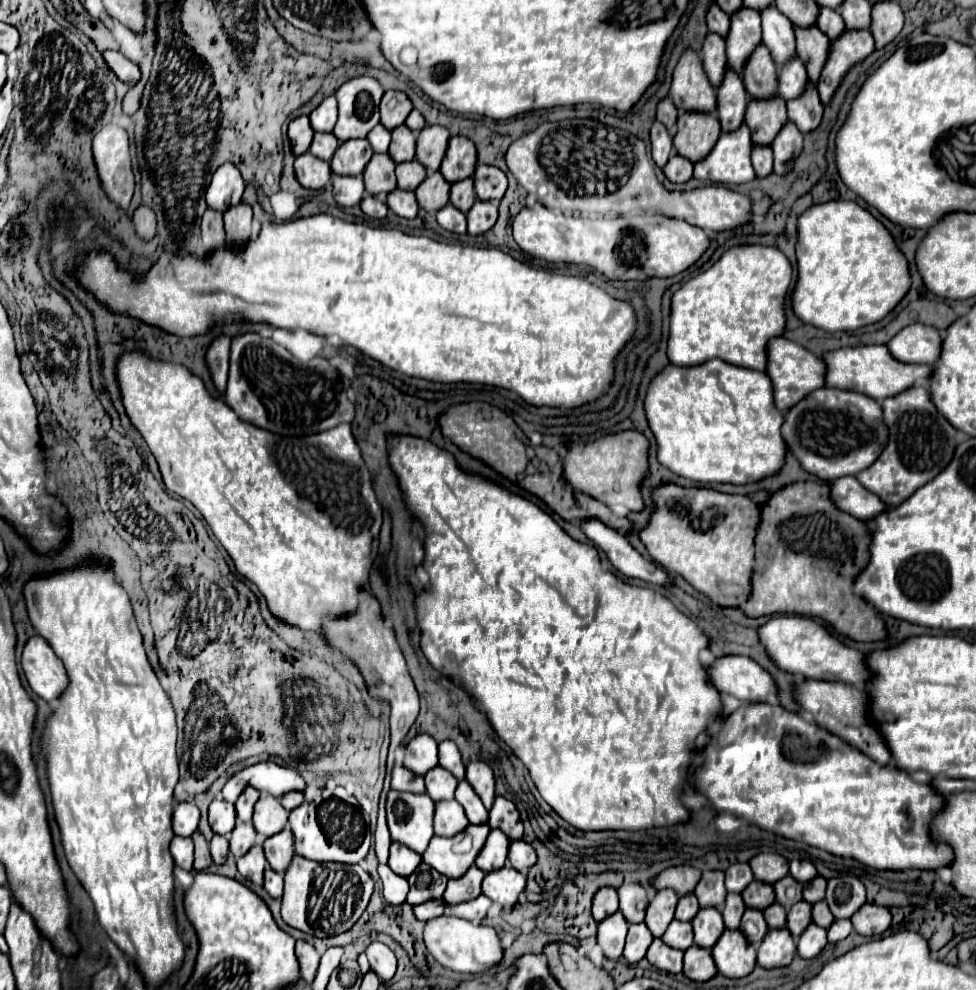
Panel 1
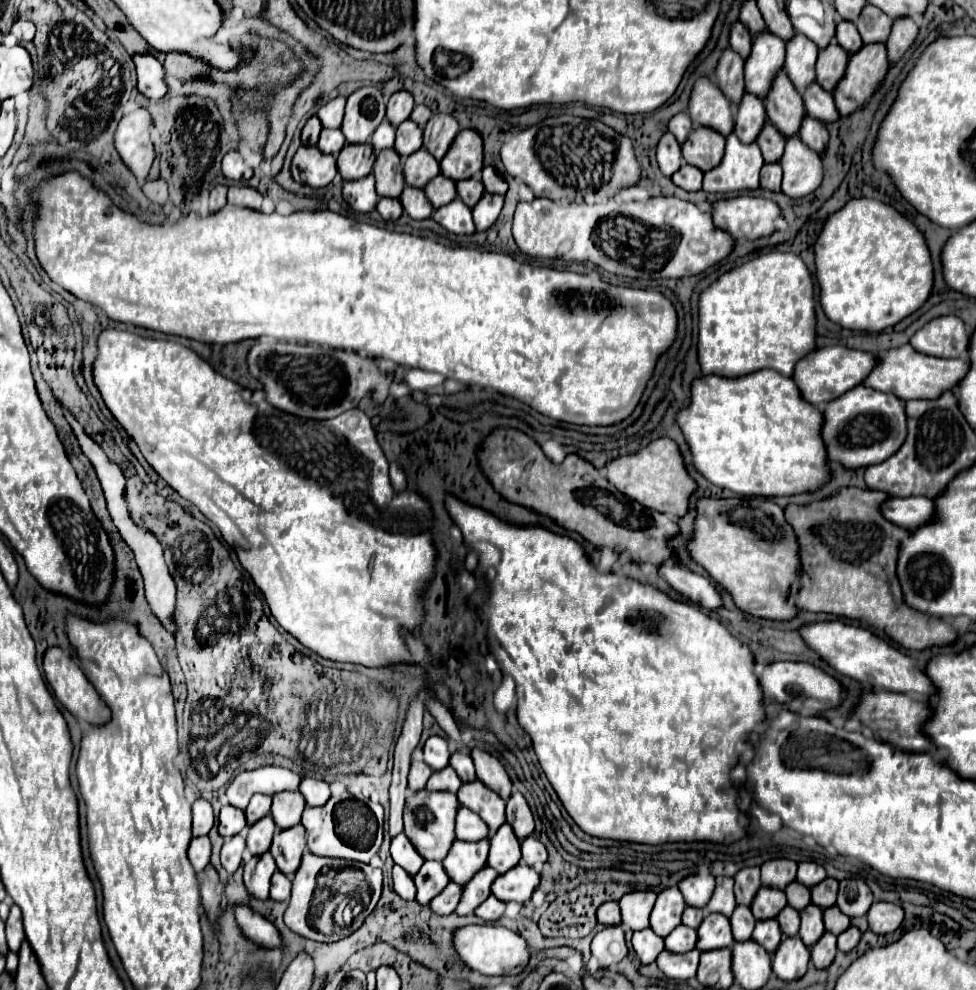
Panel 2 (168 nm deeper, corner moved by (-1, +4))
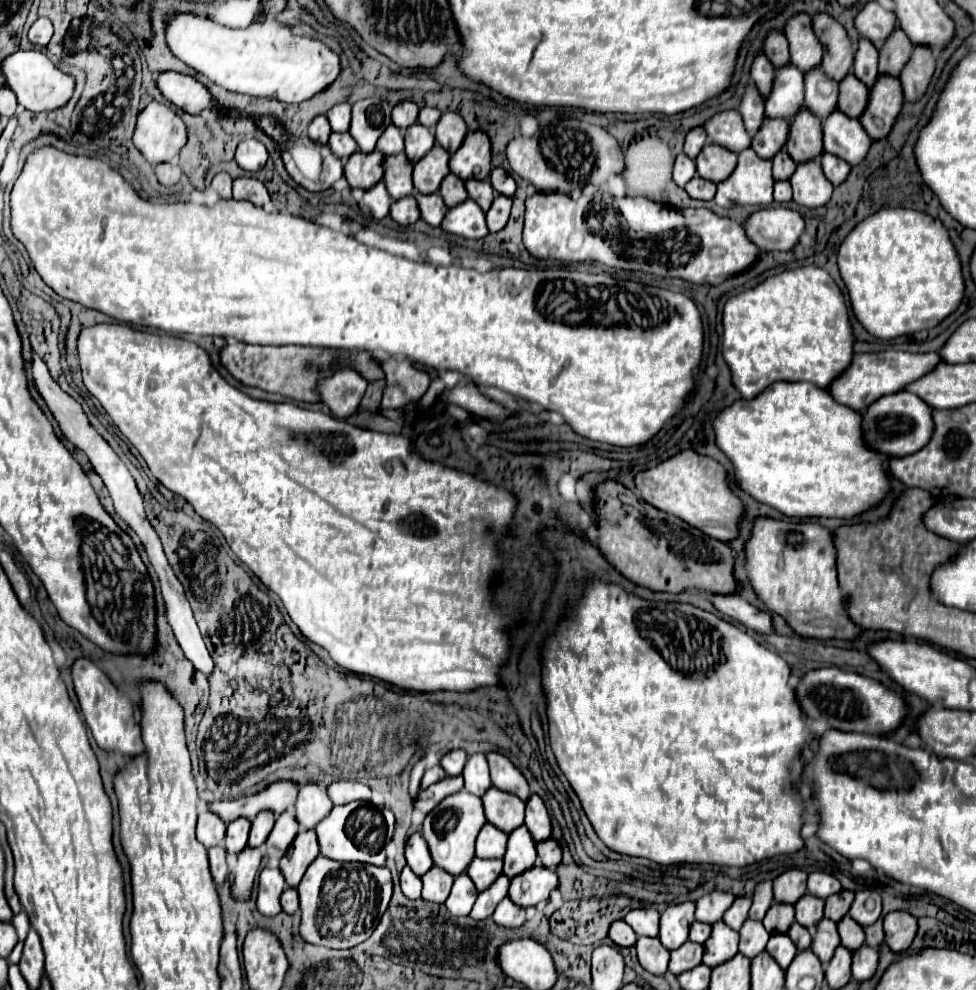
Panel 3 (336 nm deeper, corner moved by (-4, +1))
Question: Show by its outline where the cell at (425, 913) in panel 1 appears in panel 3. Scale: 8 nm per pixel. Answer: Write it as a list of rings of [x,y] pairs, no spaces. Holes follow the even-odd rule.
[[[460,874],[460,876],[456,876],[452,892],[450,892],[448,900],[444,902],[444,906],[452,916],[468,916],[476,902],[476,896],[478,896],[478,890],[476,890],[474,882],[466,874]]]

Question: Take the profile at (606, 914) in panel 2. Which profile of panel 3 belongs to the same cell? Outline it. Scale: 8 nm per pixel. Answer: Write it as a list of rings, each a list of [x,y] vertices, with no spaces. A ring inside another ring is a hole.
[[[616,920],[610,924],[610,930],[608,930],[608,936],[612,938],[612,942],[616,946],[634,946],[636,942],[636,936],[634,936],[634,930],[624,922],[624,920]]]

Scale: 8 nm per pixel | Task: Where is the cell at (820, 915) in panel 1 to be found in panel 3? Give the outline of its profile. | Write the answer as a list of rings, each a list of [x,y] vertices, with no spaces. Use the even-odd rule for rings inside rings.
[[[850,916],[842,918],[838,922],[838,934],[842,940],[842,946],[846,946],[850,952],[854,952],[856,946],[864,944],[864,930],[862,926],[858,926],[858,922],[854,922]]]

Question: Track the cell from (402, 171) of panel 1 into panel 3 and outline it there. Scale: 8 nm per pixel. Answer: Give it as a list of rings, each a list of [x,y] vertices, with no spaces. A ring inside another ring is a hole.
[[[434,144],[434,148],[414,164],[414,190],[420,194],[432,194],[438,190],[442,178],[450,172],[446,150]]]

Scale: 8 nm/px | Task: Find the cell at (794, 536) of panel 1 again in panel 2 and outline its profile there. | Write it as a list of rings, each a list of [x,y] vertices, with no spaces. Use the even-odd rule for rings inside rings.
[[[843,489],[833,499],[815,501],[805,507],[789,505],[785,509],[785,517],[789,525],[795,529],[801,543],[803,567],[809,573],[809,581],[795,595],[795,605],[803,611],[829,613],[829,615],[867,623],[875,629],[885,631],[893,641],[897,641],[905,649],[931,649],[931,647],[953,645],[959,637],[959,631],[951,623],[939,617],[923,615],[921,611],[911,609],[903,599],[901,583],[895,575],[895,559],[899,559],[899,539],[907,539],[907,529],[883,519],[881,505],[887,499],[891,499],[891,495],[883,491]]]

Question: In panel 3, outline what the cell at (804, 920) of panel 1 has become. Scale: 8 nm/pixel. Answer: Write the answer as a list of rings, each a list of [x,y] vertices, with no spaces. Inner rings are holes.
[[[822,918],[822,922],[818,922],[818,924],[814,926],[814,932],[812,932],[812,934],[814,934],[814,936],[812,936],[812,946],[810,946],[810,948],[812,948],[812,952],[820,958],[820,962],[826,964],[826,962],[832,958],[836,946],[840,944],[836,924],[830,922],[828,918]]]

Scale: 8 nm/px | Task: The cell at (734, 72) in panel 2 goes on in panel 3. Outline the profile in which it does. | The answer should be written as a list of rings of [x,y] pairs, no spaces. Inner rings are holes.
[[[748,84],[744,88],[738,110],[742,114],[742,120],[744,120],[744,126],[746,126],[748,134],[752,136],[754,130],[758,130],[758,126],[762,124],[762,118],[766,116],[764,110],[762,110],[762,96],[758,94],[758,88],[754,84]]]

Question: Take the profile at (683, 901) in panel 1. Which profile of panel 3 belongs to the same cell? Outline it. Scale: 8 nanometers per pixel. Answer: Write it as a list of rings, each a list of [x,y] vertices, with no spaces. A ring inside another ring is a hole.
[[[694,922],[694,924],[690,926],[690,940],[692,940],[692,942],[698,942],[698,944],[704,944],[706,938],[710,936],[710,930],[712,930],[710,924]]]

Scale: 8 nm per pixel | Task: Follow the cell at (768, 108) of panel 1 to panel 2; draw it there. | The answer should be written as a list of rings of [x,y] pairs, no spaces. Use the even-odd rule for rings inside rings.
[[[765,125],[757,145],[761,147],[761,153],[765,157],[765,163],[775,163],[783,157],[783,147],[785,147],[785,137],[773,127],[773,125]]]

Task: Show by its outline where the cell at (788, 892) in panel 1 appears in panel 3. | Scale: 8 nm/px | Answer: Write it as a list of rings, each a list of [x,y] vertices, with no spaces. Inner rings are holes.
[[[804,894],[796,904],[796,920],[806,926],[806,928],[814,928],[816,922],[822,918],[822,910],[824,910],[824,900],[822,898],[814,898],[812,894]]]

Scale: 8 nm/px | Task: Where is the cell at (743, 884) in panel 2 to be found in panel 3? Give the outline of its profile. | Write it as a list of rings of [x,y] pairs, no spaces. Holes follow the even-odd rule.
[[[764,880],[756,886],[754,896],[752,896],[752,906],[750,906],[750,918],[752,920],[762,920],[766,910],[770,908],[770,904],[774,902],[774,894],[772,894],[772,882]]]

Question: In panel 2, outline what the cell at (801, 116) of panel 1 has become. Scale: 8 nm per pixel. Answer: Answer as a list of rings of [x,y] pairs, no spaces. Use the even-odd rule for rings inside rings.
[[[805,117],[803,123],[801,123],[801,131],[799,131],[799,137],[801,141],[811,147],[815,153],[823,155],[823,151],[827,149],[827,143],[829,143],[829,133],[827,133],[827,127],[821,123],[821,121],[815,121],[811,117]]]

